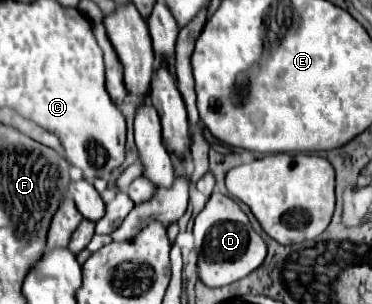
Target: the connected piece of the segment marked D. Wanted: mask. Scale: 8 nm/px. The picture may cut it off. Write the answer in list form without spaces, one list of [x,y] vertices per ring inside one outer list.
[[[213,191],[205,209],[195,217],[193,235],[199,251],[199,277],[207,287],[223,287],[243,279],[255,271],[267,255],[265,241],[253,231],[247,215],[231,197],[219,191]]]

